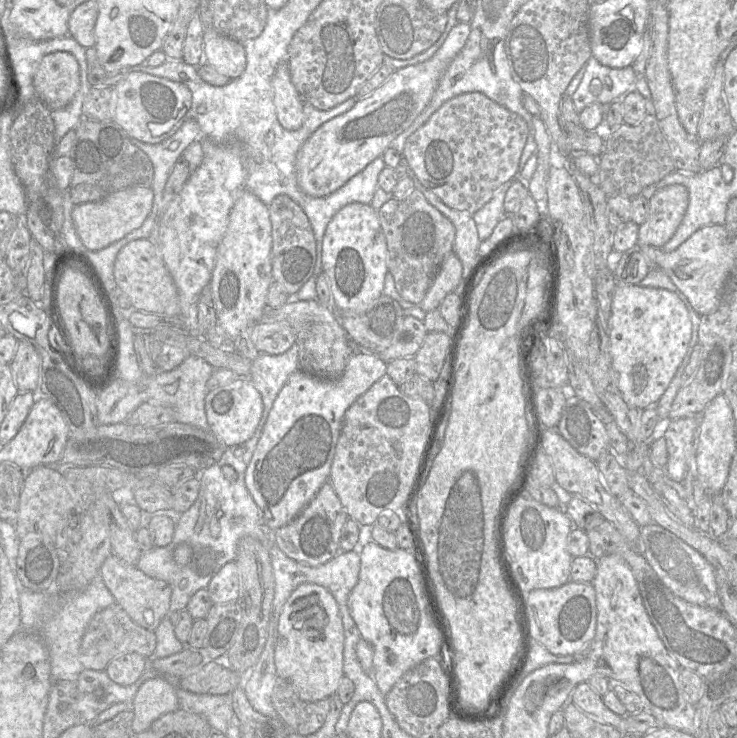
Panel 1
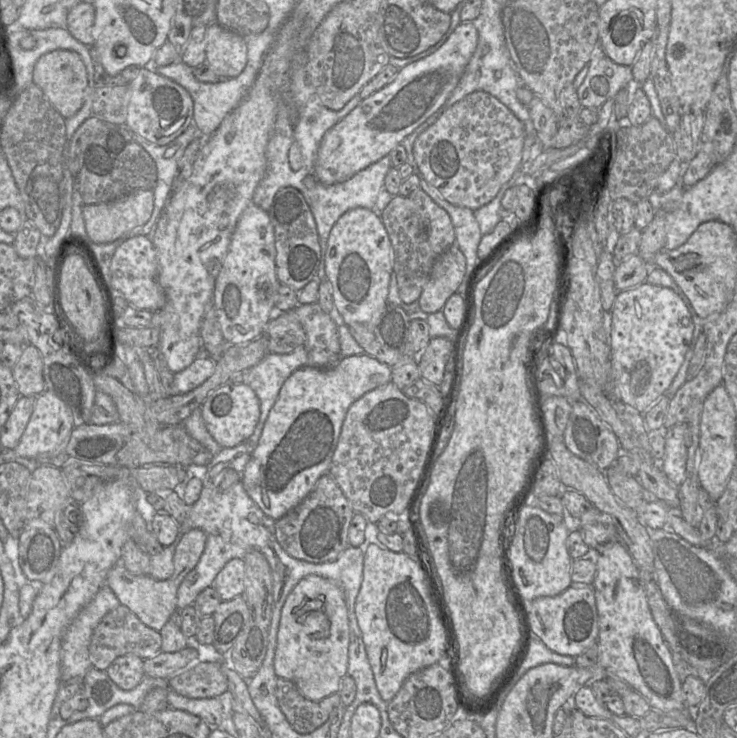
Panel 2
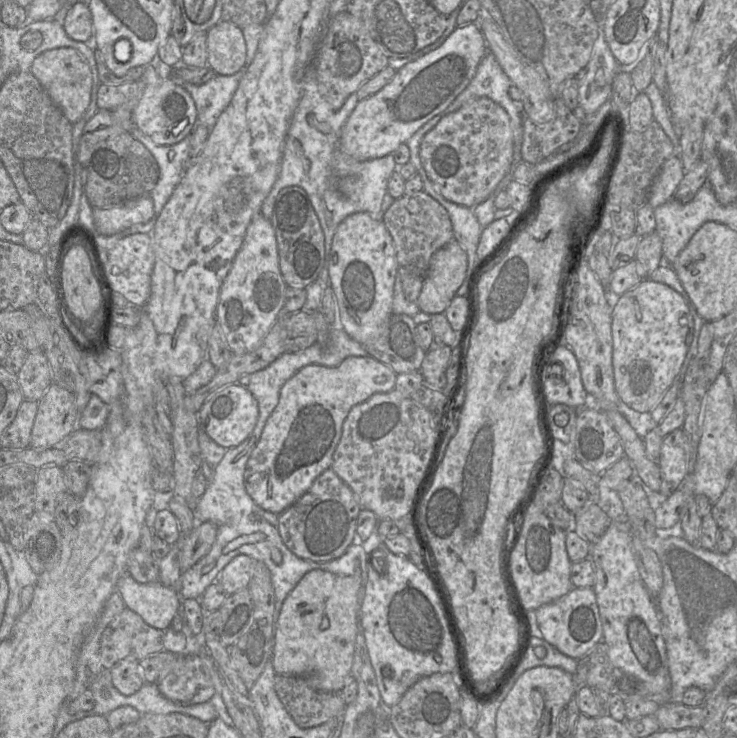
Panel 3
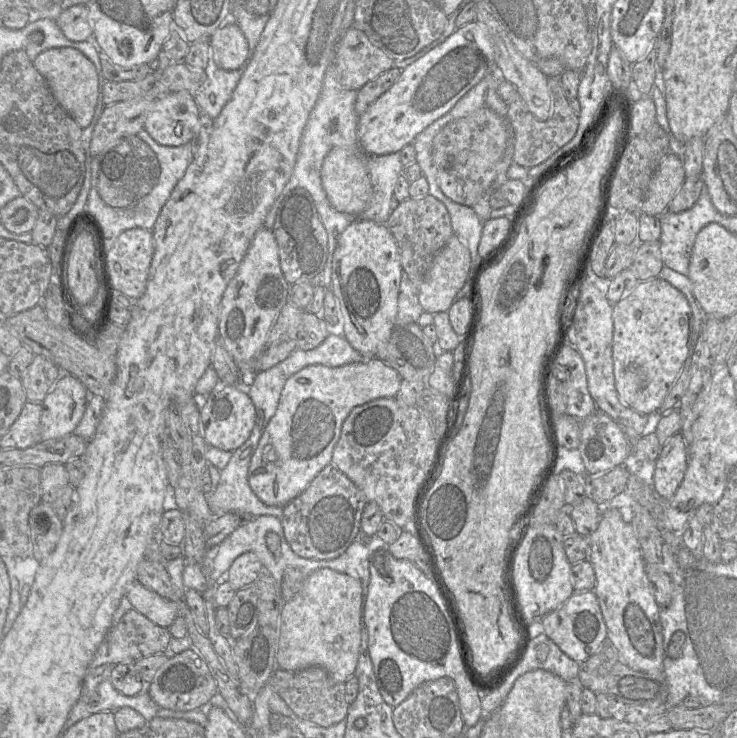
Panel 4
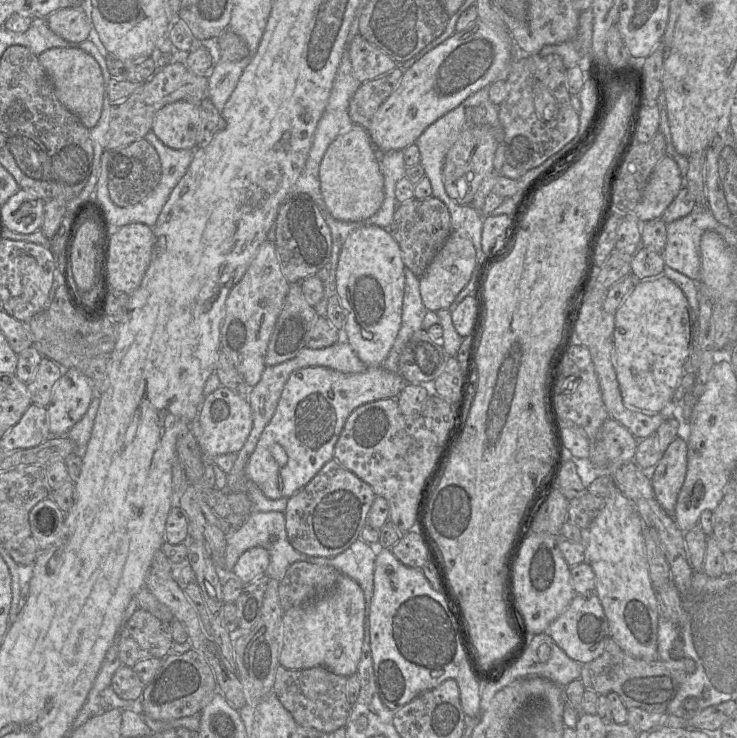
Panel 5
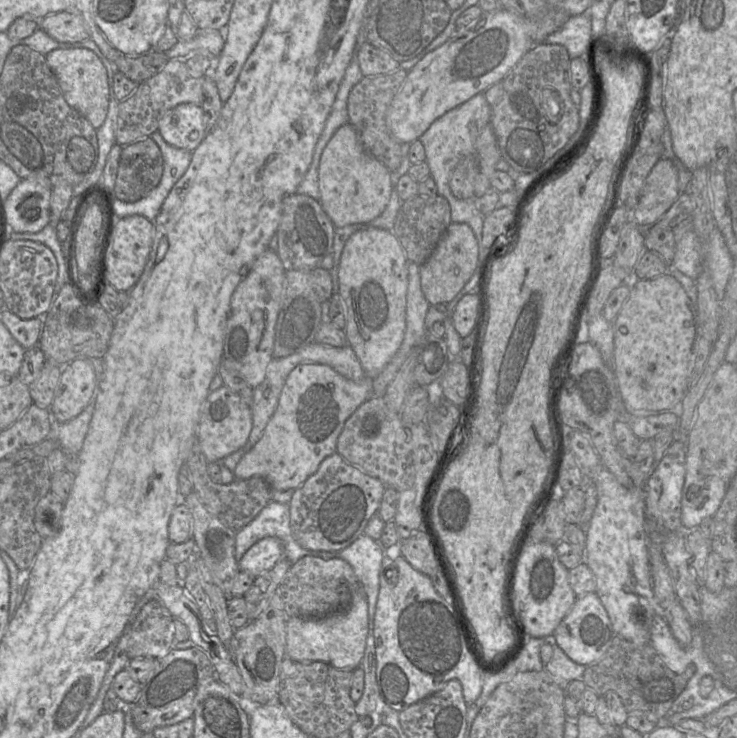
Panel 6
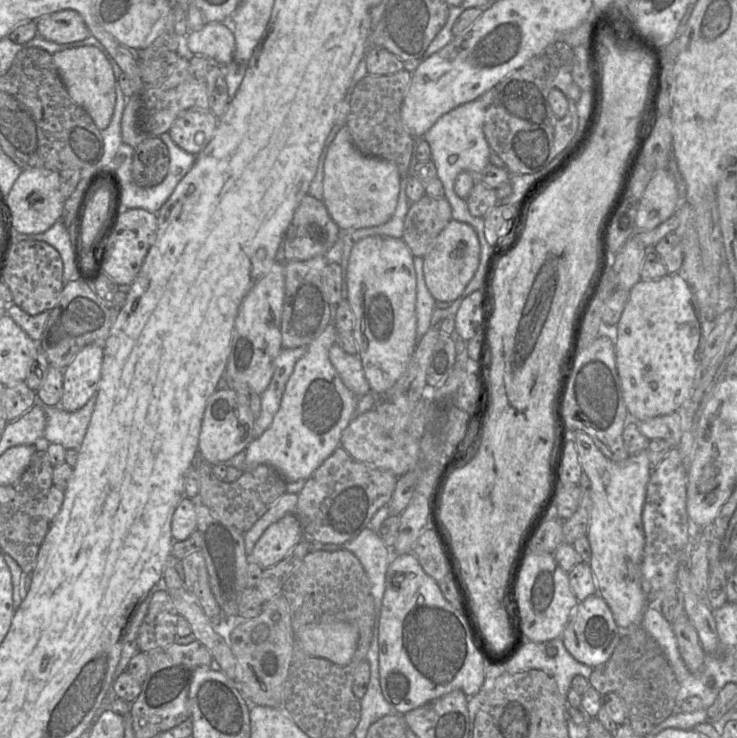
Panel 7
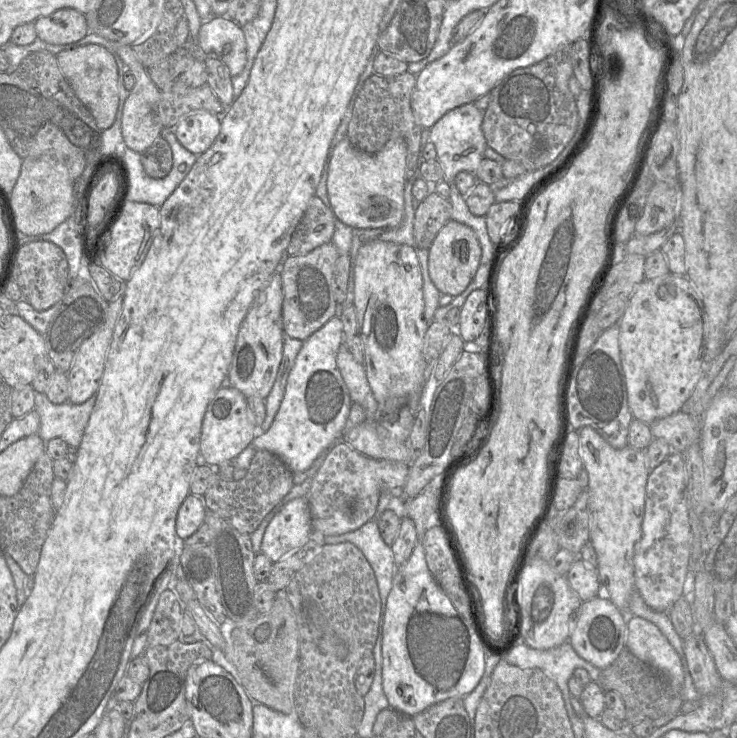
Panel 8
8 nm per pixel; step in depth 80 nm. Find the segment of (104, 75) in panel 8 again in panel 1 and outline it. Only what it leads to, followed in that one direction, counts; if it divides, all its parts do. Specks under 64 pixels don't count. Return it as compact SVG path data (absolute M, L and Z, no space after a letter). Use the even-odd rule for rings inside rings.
M56 51L45 55L35 76L36 95L51 110L67 106L80 88L80 65L73 54Z

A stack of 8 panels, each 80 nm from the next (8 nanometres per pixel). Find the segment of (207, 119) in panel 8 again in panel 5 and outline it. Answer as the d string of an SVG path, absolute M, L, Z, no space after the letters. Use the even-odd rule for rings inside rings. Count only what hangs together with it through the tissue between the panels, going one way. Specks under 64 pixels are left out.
M184 100L169 103L157 111L151 131L168 147L196 149L199 104Z

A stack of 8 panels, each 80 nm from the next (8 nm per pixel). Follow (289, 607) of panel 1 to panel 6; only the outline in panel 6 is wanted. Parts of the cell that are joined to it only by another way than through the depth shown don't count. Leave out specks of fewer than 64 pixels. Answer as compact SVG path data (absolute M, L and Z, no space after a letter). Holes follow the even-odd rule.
M359 584L349 607L322 617L289 617L286 623L286 655L293 661L321 661L337 669L353 671L360 667L368 633L368 603Z

